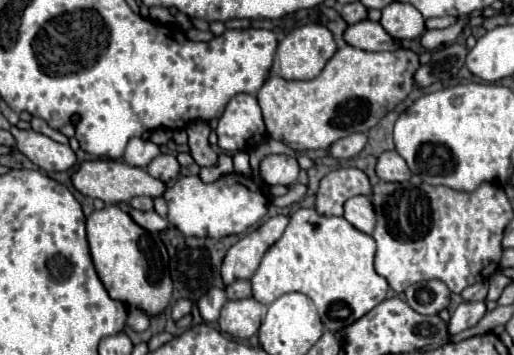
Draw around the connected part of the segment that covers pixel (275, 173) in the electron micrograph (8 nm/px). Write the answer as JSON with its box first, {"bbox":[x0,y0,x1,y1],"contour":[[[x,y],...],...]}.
{"bbox":[259,155,299,185],"contour":[[[267,155],[259,163],[259,175],[267,185],[291,185],[297,181],[299,165],[295,157],[287,155]]]}

